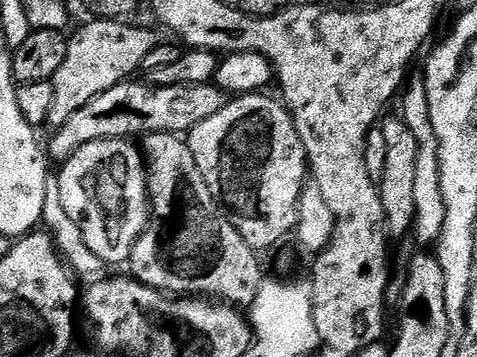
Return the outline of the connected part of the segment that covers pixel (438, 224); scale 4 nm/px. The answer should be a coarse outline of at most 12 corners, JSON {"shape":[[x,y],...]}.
{"shape":[[409,72],[402,120],[418,143],[411,232],[421,246],[446,223],[438,135],[424,74]]}

